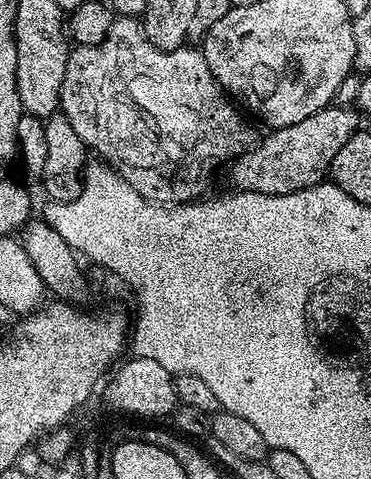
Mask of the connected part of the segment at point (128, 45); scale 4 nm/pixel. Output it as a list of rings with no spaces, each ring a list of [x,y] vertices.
[[[117,16],[102,43],[77,45],[69,52],[66,75],[62,75],[59,112],[70,119],[85,150],[93,149],[93,154],[122,175],[138,195],[161,207],[203,198],[212,176],[252,148],[258,137],[248,126],[249,118],[214,79],[203,52],[188,48],[154,47],[137,18]]]

